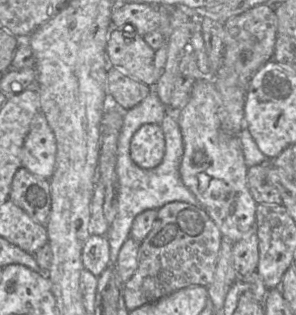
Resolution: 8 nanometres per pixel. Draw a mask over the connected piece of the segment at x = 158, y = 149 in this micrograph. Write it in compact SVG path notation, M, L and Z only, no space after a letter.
M142 125L132 136L130 157L142 169L154 169L165 155L165 136L161 125Z

